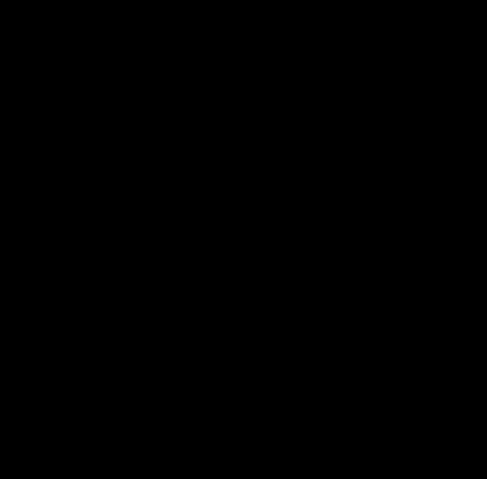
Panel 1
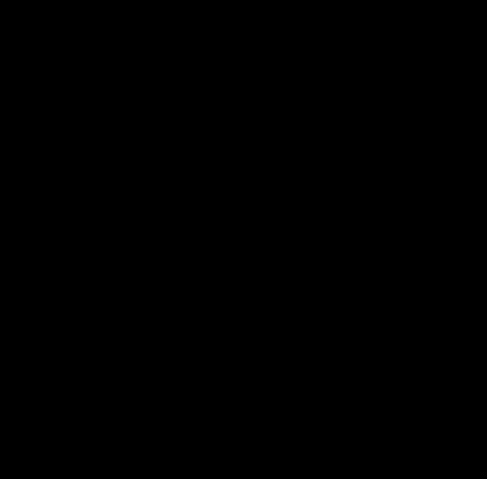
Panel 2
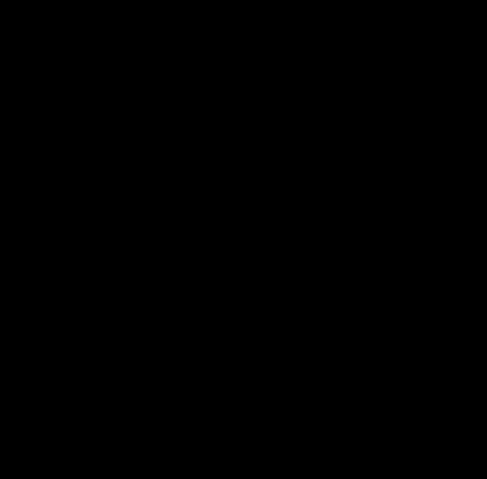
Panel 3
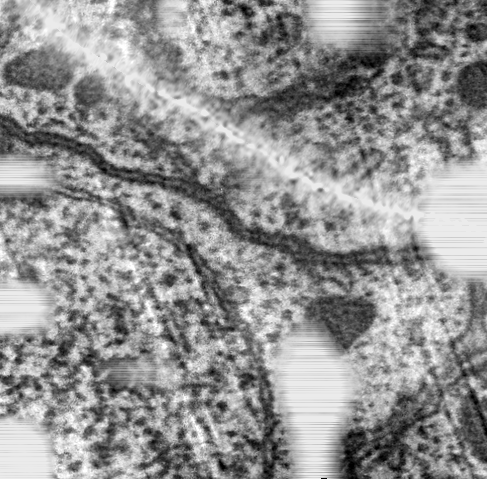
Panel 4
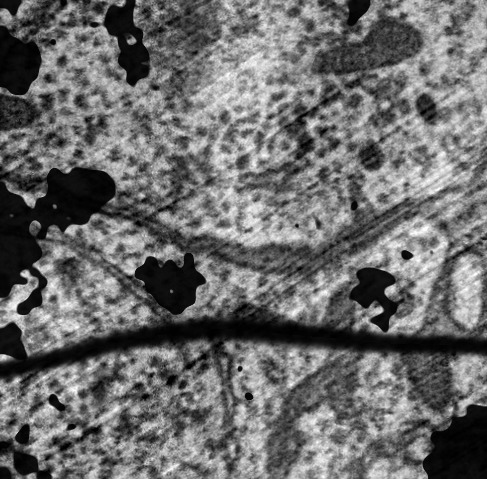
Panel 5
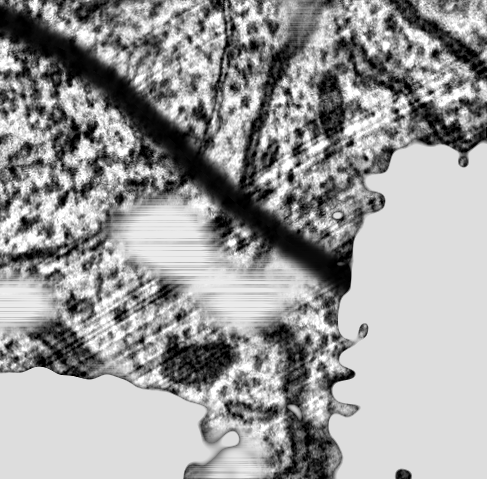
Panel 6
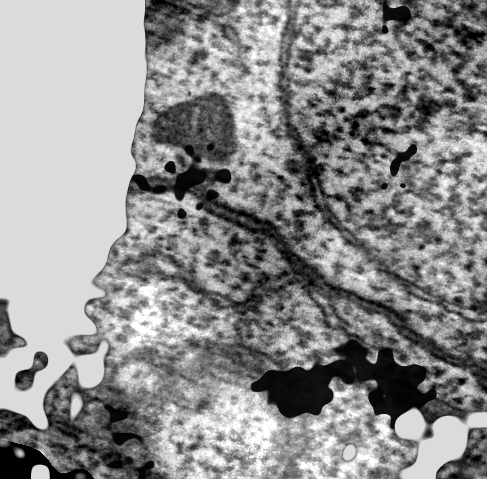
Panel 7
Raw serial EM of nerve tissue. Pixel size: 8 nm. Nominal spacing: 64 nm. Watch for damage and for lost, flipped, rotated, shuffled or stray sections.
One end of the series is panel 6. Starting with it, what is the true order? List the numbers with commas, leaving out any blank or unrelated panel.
6, 5, 7, 4

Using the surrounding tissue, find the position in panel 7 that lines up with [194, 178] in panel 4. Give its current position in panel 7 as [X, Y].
[315, 287]

